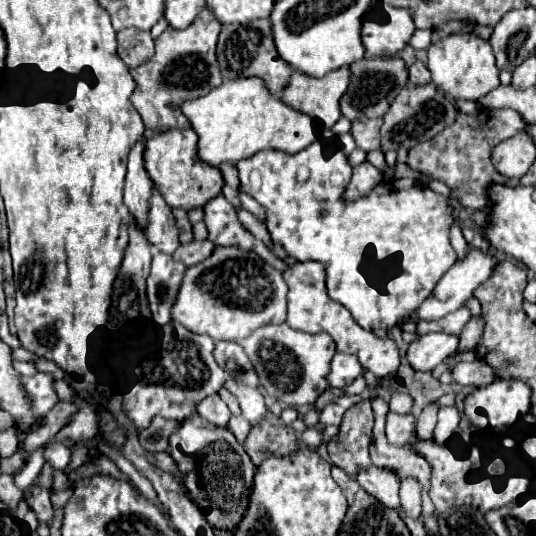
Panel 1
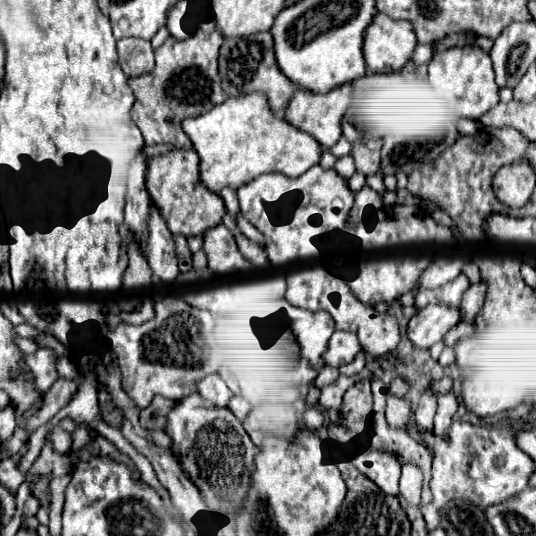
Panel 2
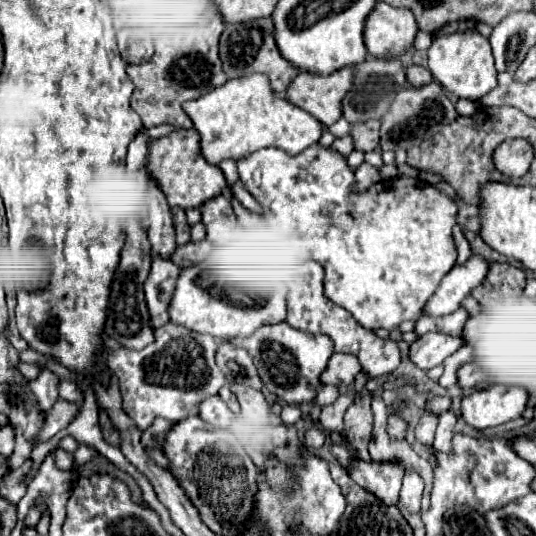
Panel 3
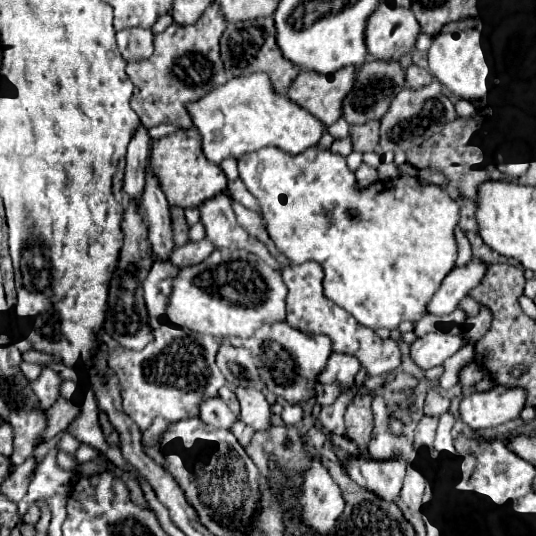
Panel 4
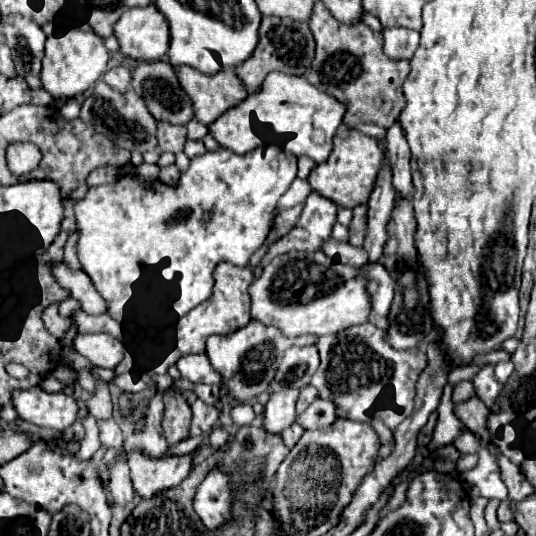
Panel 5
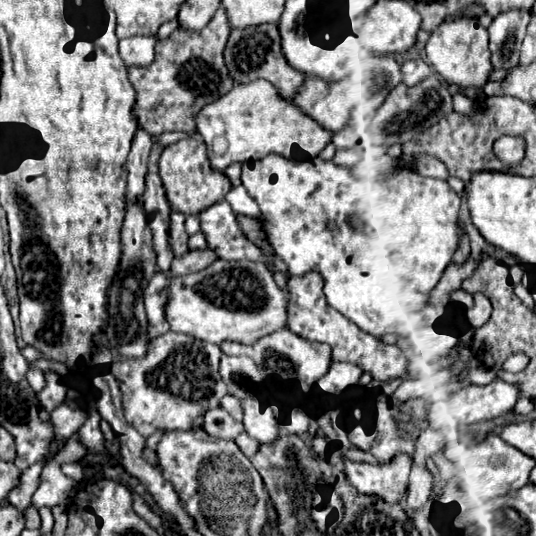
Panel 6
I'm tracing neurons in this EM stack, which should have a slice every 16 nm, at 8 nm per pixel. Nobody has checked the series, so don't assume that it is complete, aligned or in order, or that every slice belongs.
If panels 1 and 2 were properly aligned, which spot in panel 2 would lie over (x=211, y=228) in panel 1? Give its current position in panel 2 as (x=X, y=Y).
(x=212, y=257)

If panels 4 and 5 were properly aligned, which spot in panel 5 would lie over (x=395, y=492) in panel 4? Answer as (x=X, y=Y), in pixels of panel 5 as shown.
(x=140, y=492)

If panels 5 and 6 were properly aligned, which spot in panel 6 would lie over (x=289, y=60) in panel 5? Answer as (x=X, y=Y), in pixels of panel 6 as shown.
(x=248, y=68)

